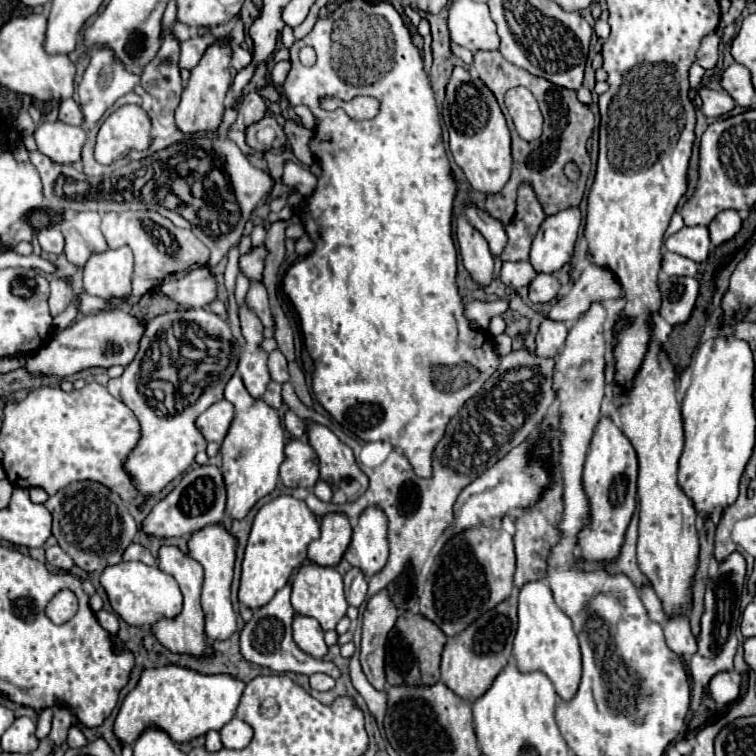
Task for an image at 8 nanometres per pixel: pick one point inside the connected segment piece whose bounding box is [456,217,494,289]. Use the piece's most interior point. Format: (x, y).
(476, 256)

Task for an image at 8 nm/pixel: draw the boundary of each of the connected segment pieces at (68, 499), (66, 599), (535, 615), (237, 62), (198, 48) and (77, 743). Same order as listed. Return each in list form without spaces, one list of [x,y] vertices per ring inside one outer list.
[[[96,481],[70,483],[68,487],[60,489],[56,495],[48,497],[44,505],[52,515],[52,535],[58,539],[58,545],[72,557],[72,561],[80,569],[104,571],[106,567],[120,563],[122,553],[124,553],[124,561],[140,561],[144,565],[156,565],[156,559],[150,555],[146,547],[132,543],[134,535],[138,533],[138,527],[130,517],[120,495],[110,491],[108,487]]]
[[[64,589],[52,597],[44,613],[52,623],[60,625],[60,623],[66,623],[70,617],[74,617],[76,609],[78,609],[78,601],[74,601],[74,593]]]
[[[538,579],[528,581],[520,587],[518,595],[518,629],[514,637],[512,655],[518,669],[542,669],[554,683],[558,695],[568,701],[578,691],[578,681],[582,675],[578,637],[572,629],[570,617],[554,603],[550,587]]]
[[[234,45],[234,51],[232,51],[232,67],[236,71],[242,71],[250,63],[252,63],[252,53],[246,51],[246,49],[242,49],[240,45]]]
[[[196,35],[196,37],[188,39],[188,41],[182,41],[180,43],[180,61],[178,61],[178,65],[182,69],[192,69],[200,61],[206,47],[212,45],[212,43],[218,43],[218,39],[214,35],[206,35],[206,37]]]
[[[74,725],[74,727],[70,727],[70,731],[68,731],[66,743],[68,743],[70,747],[82,747],[82,745],[86,745],[86,737],[84,737],[82,731]]]

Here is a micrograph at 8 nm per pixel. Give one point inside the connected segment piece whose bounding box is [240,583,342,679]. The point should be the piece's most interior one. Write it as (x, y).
(267, 640)

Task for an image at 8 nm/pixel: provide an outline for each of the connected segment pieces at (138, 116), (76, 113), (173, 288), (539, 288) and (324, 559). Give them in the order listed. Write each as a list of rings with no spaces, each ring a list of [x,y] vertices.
[[[124,105],[116,109],[96,135],[94,159],[102,165],[118,161],[130,149],[144,151],[150,145],[150,119],[140,105]]]
[[[70,97],[70,99],[62,101],[58,119],[60,119],[60,121],[66,121],[66,123],[70,123],[70,125],[82,125],[84,115],[82,115],[82,111],[80,111],[80,105]]]
[[[198,267],[178,281],[158,281],[158,289],[184,307],[206,307],[216,297],[216,281],[208,267]]]
[[[538,273],[528,285],[528,299],[532,303],[550,303],[552,299],[558,297],[558,291],[560,291],[560,283],[554,275]]]
[[[326,513],[320,521],[320,539],[308,545],[308,559],[312,563],[332,567],[338,565],[346,547],[350,545],[352,527],[344,513]]]

